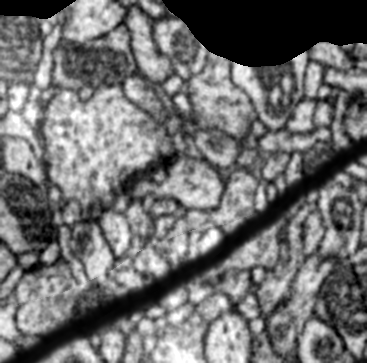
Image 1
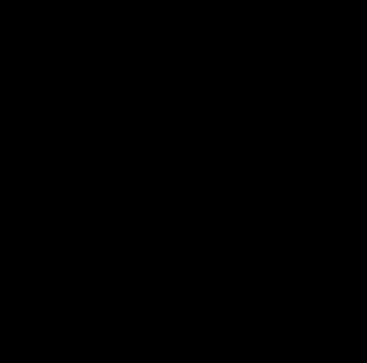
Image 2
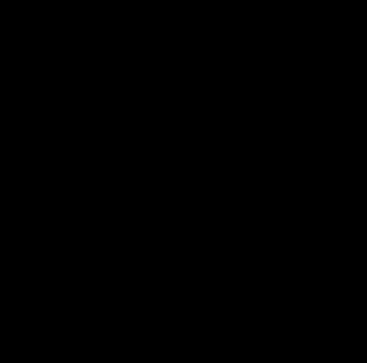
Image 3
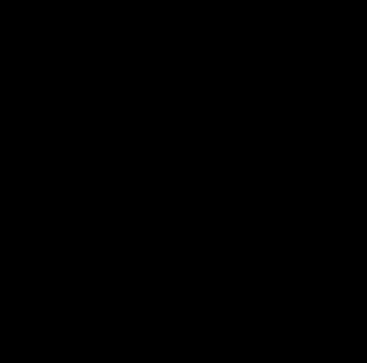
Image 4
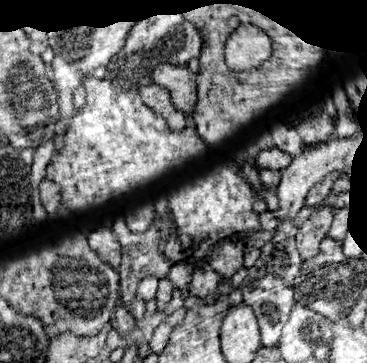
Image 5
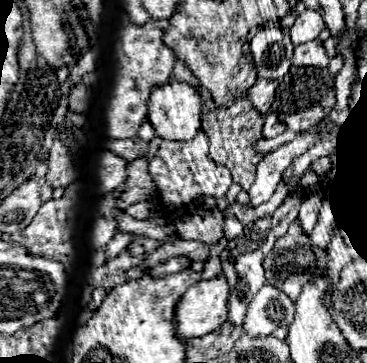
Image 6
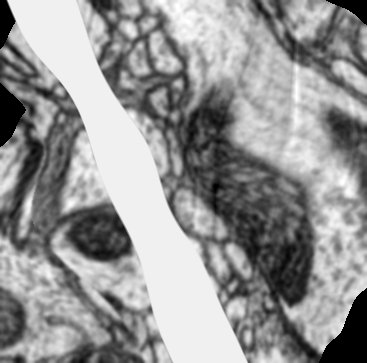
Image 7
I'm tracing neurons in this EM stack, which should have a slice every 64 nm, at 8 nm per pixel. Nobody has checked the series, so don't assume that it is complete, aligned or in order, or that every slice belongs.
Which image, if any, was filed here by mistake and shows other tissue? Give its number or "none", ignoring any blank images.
7

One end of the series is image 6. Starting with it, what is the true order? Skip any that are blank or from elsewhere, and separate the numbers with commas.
6, 5, 1

